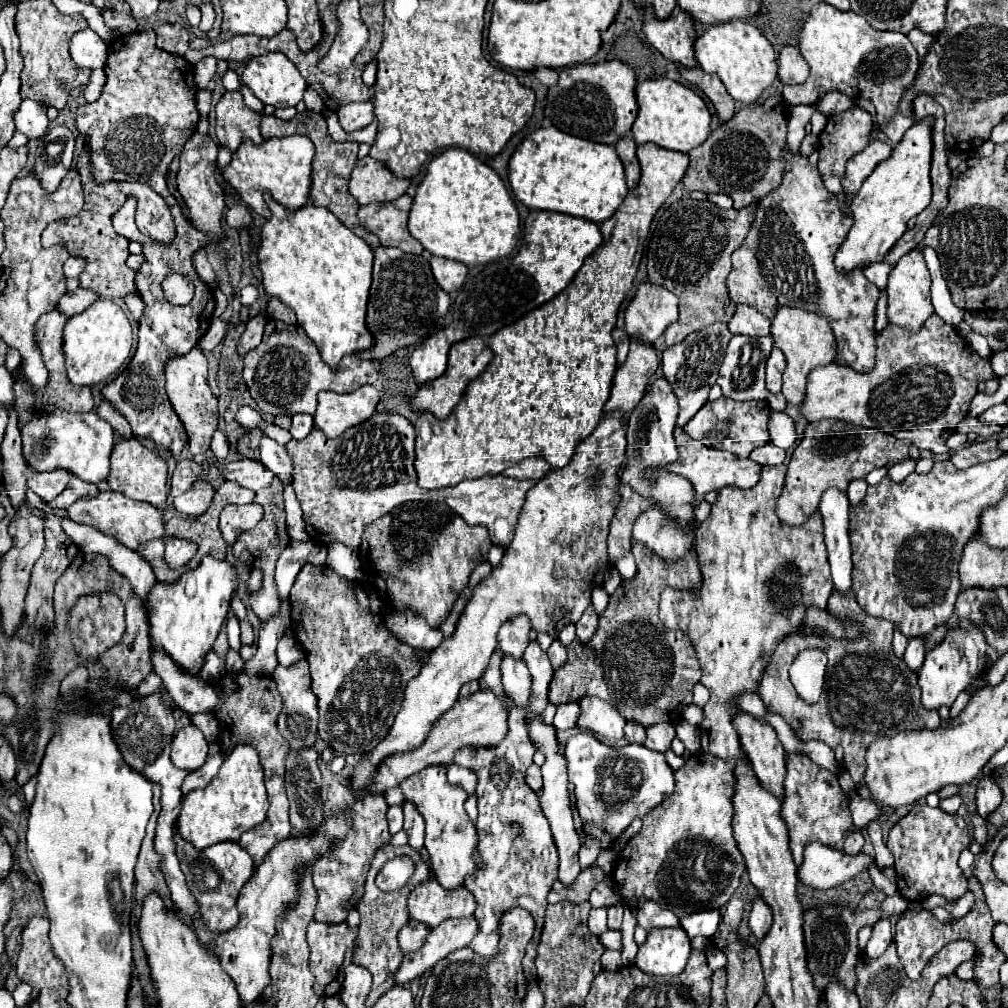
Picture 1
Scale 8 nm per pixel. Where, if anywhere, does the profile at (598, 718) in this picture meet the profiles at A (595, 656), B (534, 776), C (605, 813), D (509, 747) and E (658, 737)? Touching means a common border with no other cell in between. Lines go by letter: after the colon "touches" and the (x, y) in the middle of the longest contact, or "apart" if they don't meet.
A: touches (606, 702)
B: apart
C: touches (594, 734)
D: apart
E: apart

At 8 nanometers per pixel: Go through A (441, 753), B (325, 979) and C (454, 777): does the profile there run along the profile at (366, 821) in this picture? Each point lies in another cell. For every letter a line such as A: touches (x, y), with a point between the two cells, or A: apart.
A: touches (375, 792)
B: touches (327, 922)
C: apart

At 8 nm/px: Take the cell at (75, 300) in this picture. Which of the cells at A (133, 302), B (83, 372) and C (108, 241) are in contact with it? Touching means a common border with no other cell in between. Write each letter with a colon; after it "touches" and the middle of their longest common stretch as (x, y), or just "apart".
A: apart
B: touches (85, 309)
C: touches (90, 290)

